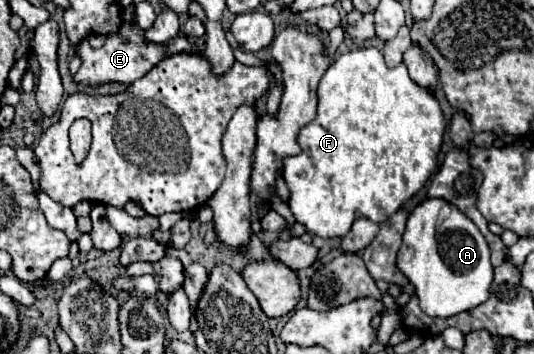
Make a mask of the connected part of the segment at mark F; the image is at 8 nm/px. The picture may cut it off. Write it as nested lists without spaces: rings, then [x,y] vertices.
[[[362,47],[340,55],[322,75],[316,97],[316,117],[298,133],[302,151],[284,159],[282,175],[290,191],[288,207],[294,219],[312,235],[344,237],[356,219],[366,217],[382,223],[424,187],[438,163],[446,119],[436,97],[410,79],[406,65],[386,67],[376,47]]]

